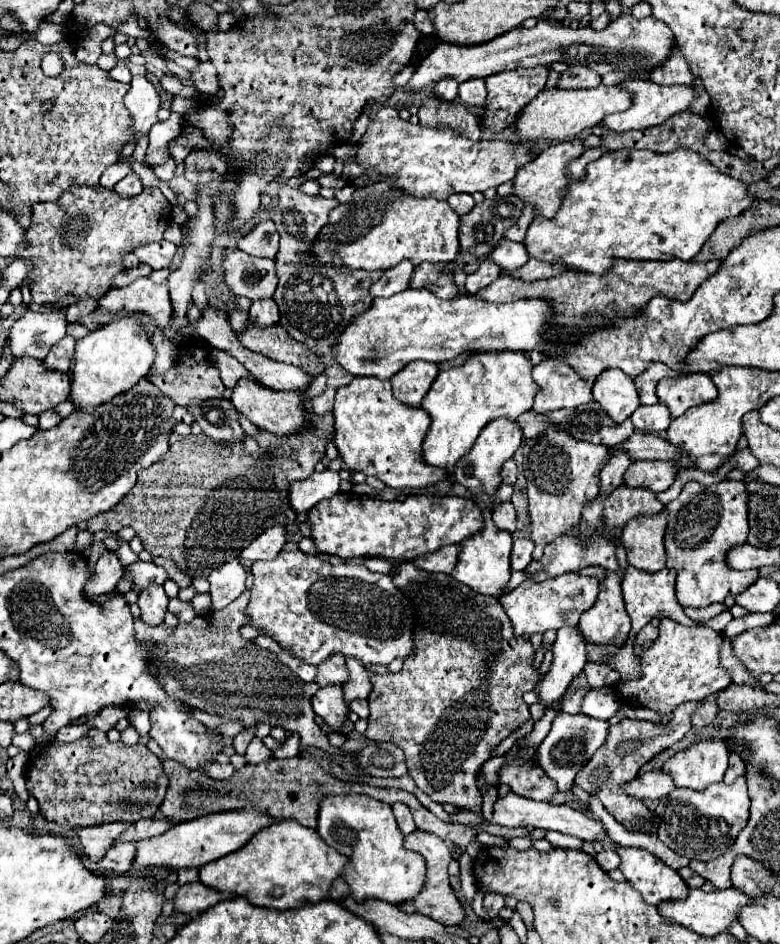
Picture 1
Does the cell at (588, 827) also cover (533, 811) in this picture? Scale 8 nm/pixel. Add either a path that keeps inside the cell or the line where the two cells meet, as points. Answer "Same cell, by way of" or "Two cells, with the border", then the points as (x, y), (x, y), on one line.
Same cell, by way of (576, 826)

